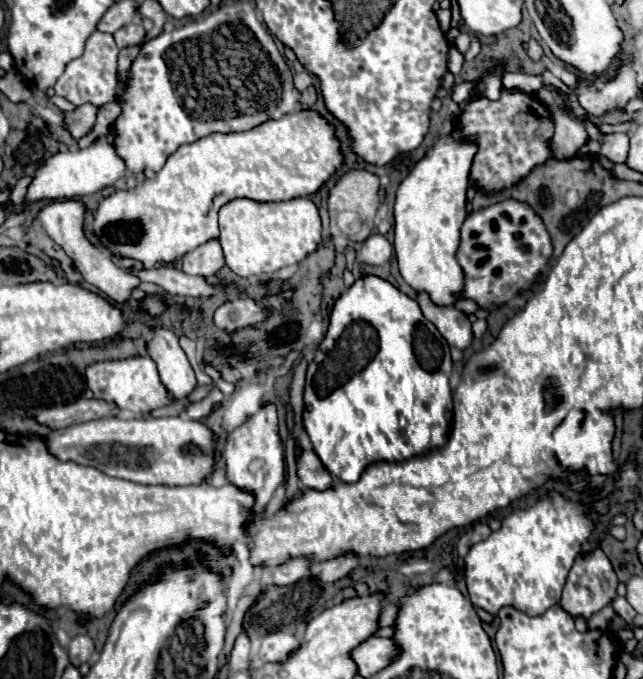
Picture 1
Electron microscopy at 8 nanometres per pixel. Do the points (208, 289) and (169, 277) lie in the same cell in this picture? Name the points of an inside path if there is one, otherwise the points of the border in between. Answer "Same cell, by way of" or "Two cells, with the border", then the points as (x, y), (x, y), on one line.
Same cell, by way of (180, 278)

